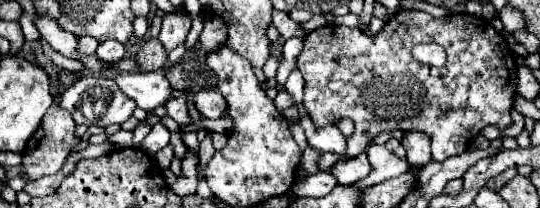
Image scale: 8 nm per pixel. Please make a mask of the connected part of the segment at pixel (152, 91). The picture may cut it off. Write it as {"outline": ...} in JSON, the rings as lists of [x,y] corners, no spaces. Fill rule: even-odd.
{"outline":[[[185,43],[176,47],[168,54],[168,62],[158,72],[120,72],[116,76],[118,86],[124,94],[128,94],[140,108],[146,112],[154,112],[160,106],[166,106],[166,102],[172,96],[170,82],[166,80],[166,72],[183,57],[186,52]]]}

